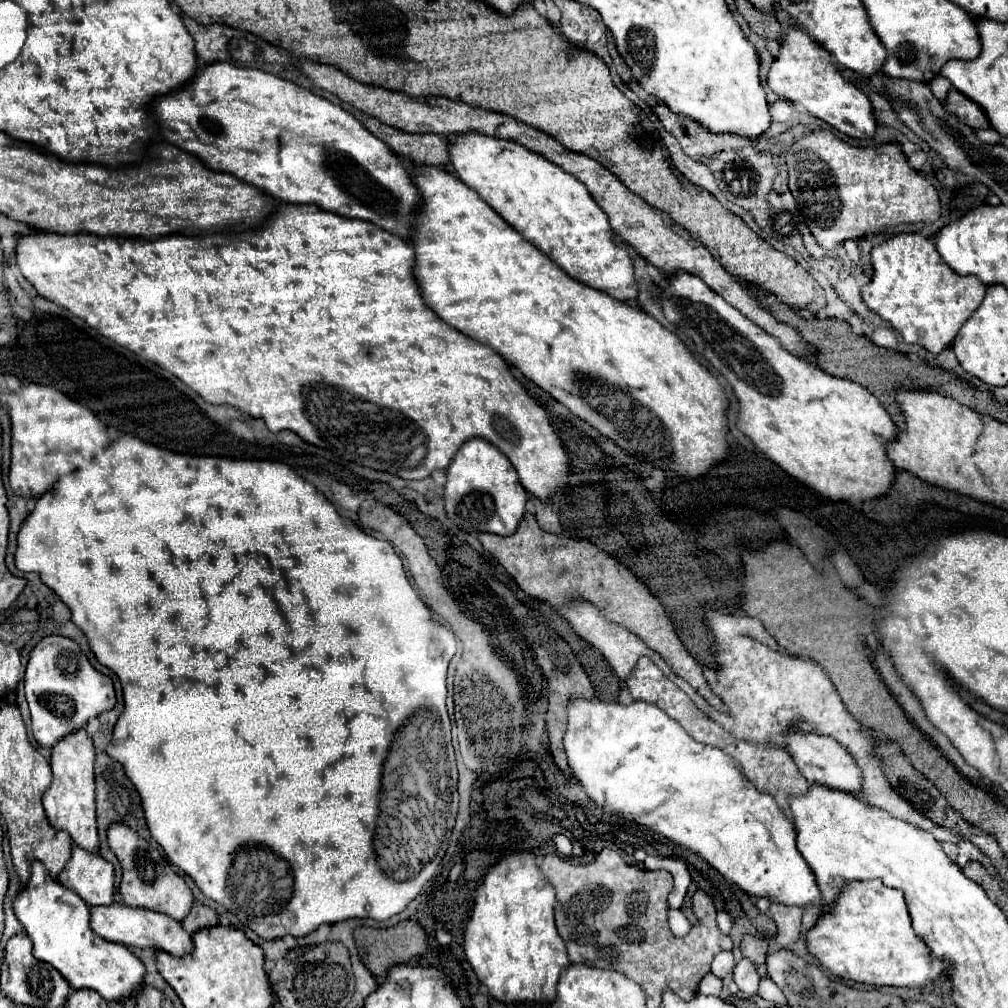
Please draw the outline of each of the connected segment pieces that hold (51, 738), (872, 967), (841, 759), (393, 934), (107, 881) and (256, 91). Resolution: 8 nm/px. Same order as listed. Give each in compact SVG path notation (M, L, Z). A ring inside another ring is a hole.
M45 636L33 650L25 670L25 694L31 710L33 736L41 746L51 748L65 734L83 728L89 718L115 706L111 676L97 672L85 652L71 638Z
M879 880L851 882L809 930L807 948L831 974L851 982L923 988L949 976L949 964L937 960L925 940L915 934L901 892L885 888Z
M791 732L787 736L789 740L789 752L799 768L799 772L807 778L809 784L821 784L839 792L849 792L857 796L863 788L863 772L851 758L851 754L833 738L819 736L819 734L805 734L805 732Z
M411 920L401 922L393 928L357 930L355 940L357 940L357 948L359 948L363 964L381 980L385 980L389 968L393 968L397 964L413 964L427 950L427 934L425 934L423 926L419 926L417 922L411 922Z
M73 844L71 858L57 876L57 880L65 886L75 890L89 906L97 904L113 904L113 884L115 874L113 866L103 860L103 856L95 852L87 852Z
M217 62L199 68L195 80L181 92L157 98L151 112L157 118L161 140L199 156L215 172L233 174L285 204L315 204L345 218L373 222L403 240L409 240L415 230L415 210L421 206L421 194L397 154L353 114L289 80L263 70Z

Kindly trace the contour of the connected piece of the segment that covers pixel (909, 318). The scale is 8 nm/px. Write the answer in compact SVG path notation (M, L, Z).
M899 234L871 252L873 278L863 288L865 304L887 320L907 344L919 344L931 354L949 348L969 316L981 306L985 286L975 276L955 274L939 256L935 244L921 234Z

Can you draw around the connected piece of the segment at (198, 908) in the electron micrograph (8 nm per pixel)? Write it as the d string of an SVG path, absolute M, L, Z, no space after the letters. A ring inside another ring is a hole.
M195 902L191 912L185 916L185 920L181 922L183 928L193 934L195 930L199 928L205 928L205 926L215 926L217 924L217 914L215 910L211 910L209 906L205 906L203 902Z

